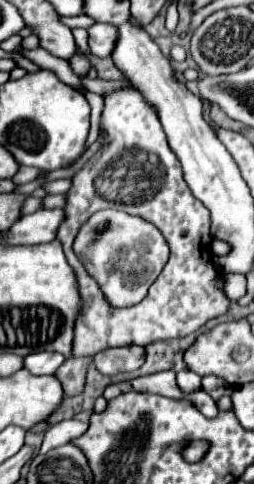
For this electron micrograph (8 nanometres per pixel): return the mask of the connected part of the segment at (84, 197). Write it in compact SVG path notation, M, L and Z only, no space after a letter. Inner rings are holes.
M118 88L112 92L102 94L104 96L104 108L100 114L100 132L104 134L104 146L72 176L72 186L66 192L66 206L64 206L64 222L58 226L56 238L64 246L64 254L70 266L74 266L74 274L78 276L78 288L82 296L82 308L78 308L78 320L74 322L74 344L72 344L72 356L94 356L96 352L112 346L146 346L154 340L164 338L178 338L188 336L190 332L198 330L202 324L206 324L210 318L216 318L220 314L226 314L230 300L222 292L220 274L209 260L209 246L212 242L210 232L210 212L208 208L196 200L186 186L182 178L182 168L176 158L176 154L168 148L164 130L158 122L156 112L140 98L140 94L132 88ZM104 208L116 208L124 210L128 214L142 216L144 220L152 222L162 236L166 238L170 246L170 260L160 272L160 278L150 286L146 298L132 306L132 308L110 308L106 304L104 294L100 292L98 284L86 274L84 266L72 252L72 242L78 234L78 228L90 218L96 210Z

